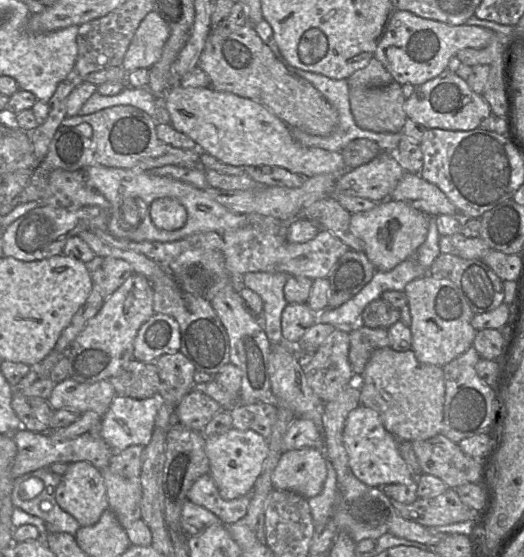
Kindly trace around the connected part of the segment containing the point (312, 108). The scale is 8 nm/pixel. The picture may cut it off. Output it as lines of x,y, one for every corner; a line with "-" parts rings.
224,25
210,31
198,66
208,75
210,88
259,103
290,128
325,137
338,125
338,113
324,96
307,80
287,70
249,25
239,28

